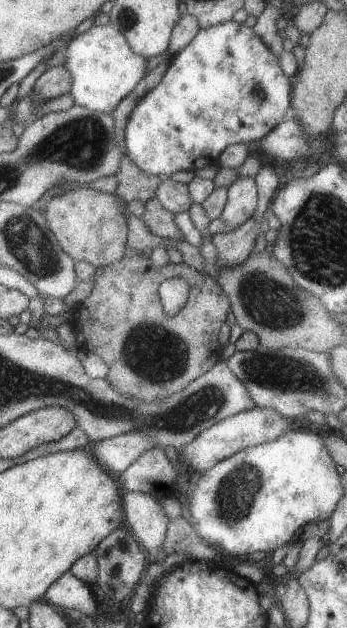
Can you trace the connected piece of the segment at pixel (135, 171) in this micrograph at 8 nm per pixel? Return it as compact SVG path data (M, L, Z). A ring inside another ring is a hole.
M127 154L120 157L120 167L116 171L116 190L113 192L124 203L129 201L141 201L146 203L149 199L154 198L156 187L162 183L163 178L158 175L144 173L138 169Z

